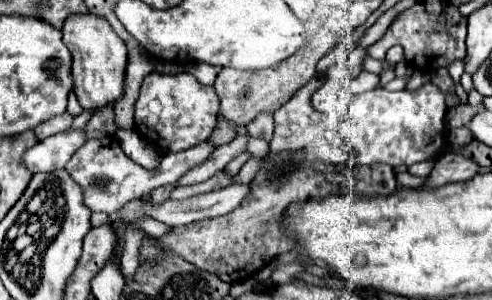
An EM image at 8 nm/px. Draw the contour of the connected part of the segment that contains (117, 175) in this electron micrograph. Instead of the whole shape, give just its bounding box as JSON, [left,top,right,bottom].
[66,137,216,213]

